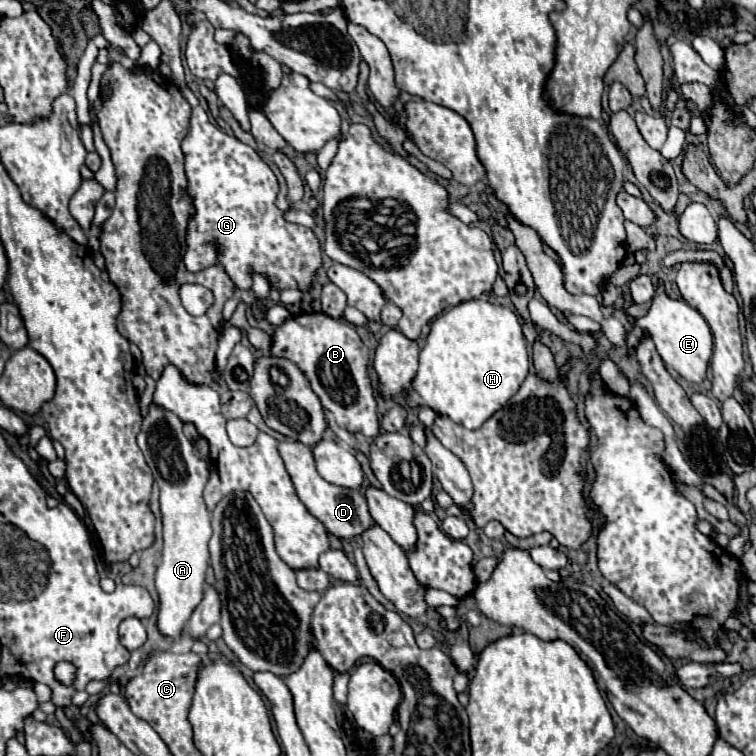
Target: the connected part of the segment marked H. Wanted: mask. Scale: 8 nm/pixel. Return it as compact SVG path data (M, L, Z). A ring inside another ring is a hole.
M484 293L478 299L464 301L454 309L442 313L432 325L420 351L420 367L412 381L412 395L408 405L428 405L440 415L448 415L452 421L462 423L466 429L478 429L492 413L502 409L508 399L518 391L530 369L527 342L522 335L518 317L502 305L490 303Z

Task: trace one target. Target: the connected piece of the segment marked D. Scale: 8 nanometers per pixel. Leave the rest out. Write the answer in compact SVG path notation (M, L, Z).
M282 441L278 445L280 457L284 459L284 465L292 477L294 489L298 499L306 505L306 509L328 529L328 533L336 535L338 539L346 539L346 541L356 541L366 529L370 529L370 525L376 525L374 519L370 517L368 505L366 505L366 497L360 491L352 491L346 487L338 487L332 485L328 481L324 481L314 465L314 457L312 457L312 449L298 443L298 441Z

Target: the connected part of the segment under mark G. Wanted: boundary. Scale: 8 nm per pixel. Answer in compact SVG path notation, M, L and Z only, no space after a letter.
M194 107L190 131L182 141L188 187L194 215L188 221L184 265L196 273L210 265L222 265L238 289L252 289L252 275L264 275L278 291L298 289L306 293L322 265L320 243L312 229L284 219L276 207L278 181L260 155L210 123L202 107Z

